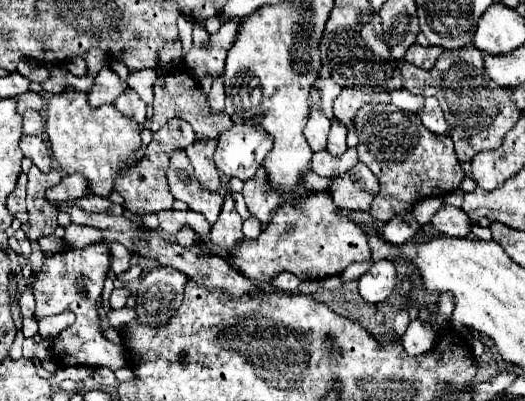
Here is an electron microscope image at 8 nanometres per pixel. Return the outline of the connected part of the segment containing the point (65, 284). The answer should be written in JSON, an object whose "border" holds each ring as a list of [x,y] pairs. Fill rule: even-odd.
{"border":[[[97,242],[85,248],[65,248],[63,252],[45,260],[41,274],[33,286],[35,294],[35,318],[45,318],[61,312],[73,312],[75,322],[67,326],[55,340],[53,352],[63,366],[91,366],[91,368],[127,368],[129,362],[125,358],[125,348],[109,342],[99,330],[99,316],[97,316],[97,298],[101,296],[103,282],[109,272],[109,246],[105,242]],[[77,282],[83,282],[87,288],[87,296],[77,292]]]}

